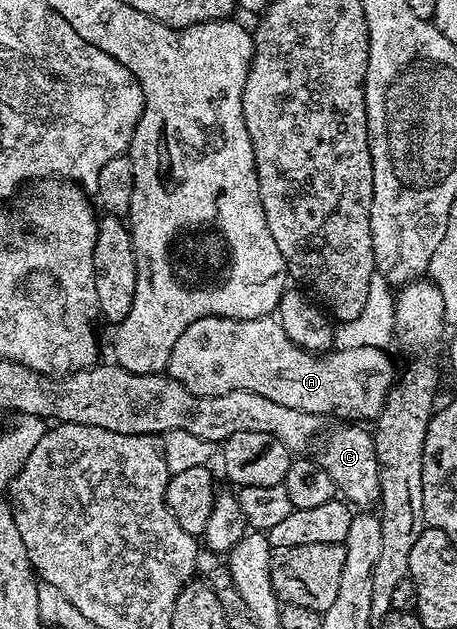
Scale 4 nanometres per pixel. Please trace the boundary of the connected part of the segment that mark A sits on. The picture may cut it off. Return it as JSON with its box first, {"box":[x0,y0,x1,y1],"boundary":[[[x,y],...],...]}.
{"box":[168,315,396,422],"boundary":[[[273,315],[251,320],[209,316],[200,318],[200,322],[192,322],[192,326],[176,338],[168,375],[197,396],[219,396],[232,390],[248,390],[252,394],[264,394],[264,398],[272,398],[272,402],[280,402],[280,406],[292,406],[292,410],[304,410],[313,416],[326,418],[329,412],[339,412],[358,422],[370,422],[381,414],[396,379],[396,368],[394,372],[394,364],[386,355],[383,349],[372,346],[357,347],[356,350],[339,348],[325,354],[307,352],[288,338],[282,323]]]}

